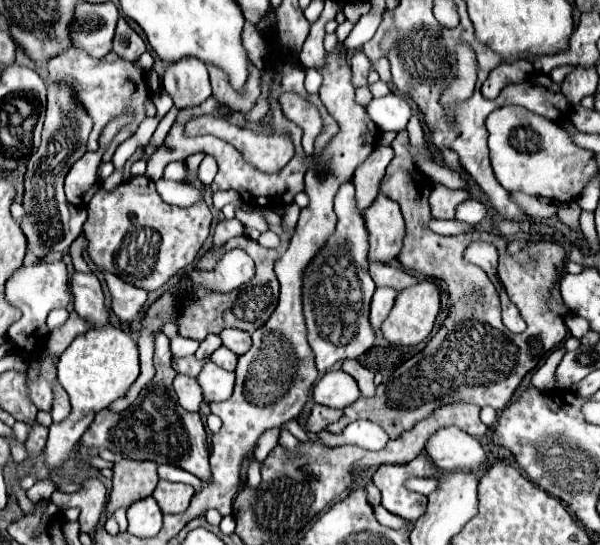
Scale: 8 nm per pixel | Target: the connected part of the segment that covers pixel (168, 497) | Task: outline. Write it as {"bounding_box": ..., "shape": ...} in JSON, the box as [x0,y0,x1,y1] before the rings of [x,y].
{"bounding_box":[152,481,194,513],"shape":[[[158,481],[158,487],[154,489],[152,497],[158,501],[162,513],[180,513],[188,509],[190,499],[194,495],[194,489],[184,483],[170,483],[170,481]]]}

